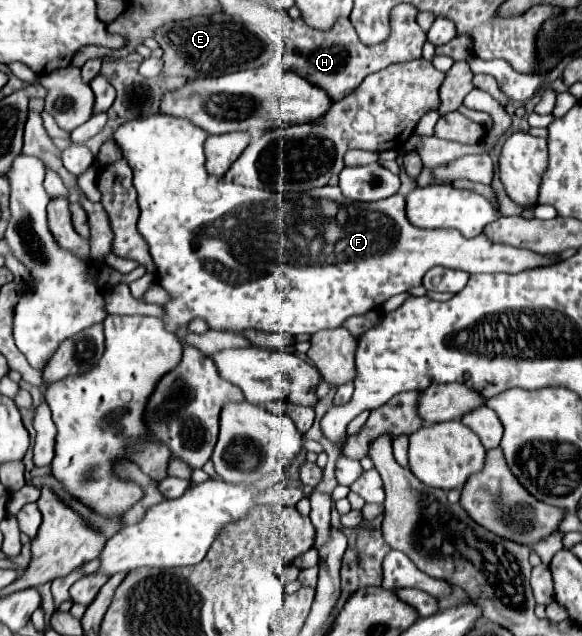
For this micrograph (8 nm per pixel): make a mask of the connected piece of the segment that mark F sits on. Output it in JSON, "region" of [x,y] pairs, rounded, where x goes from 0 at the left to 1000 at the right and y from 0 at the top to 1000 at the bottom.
{"region":[[[280,178],[259,181],[259,184],[253,184],[253,187],[232,187],[232,190],[222,190],[222,193],[208,197],[208,200],[198,206],[198,212],[194,212],[194,219],[201,222],[201,228],[211,234],[211,244],[215,244],[215,250],[218,250],[222,263],[229,266],[229,291],[232,291],[232,297],[235,297],[235,316],[239,316],[239,329],[242,329],[242,338],[239,338],[239,347],[235,347],[235,363],[242,366],[242,373],[249,376],[249,382],[256,385],[256,398],[259,398],[259,404],[263,404],[263,410],[266,410],[266,417],[270,417],[270,436],[273,436],[277,451],[297,467],[297,473],[284,480],[284,498],[280,498],[280,505],[284,505],[287,520],[301,520],[304,514],[321,511],[332,498],[349,498],[349,502],[356,505],[359,517],[373,517],[373,520],[383,520],[383,517],[411,517],[411,520],[414,520],[414,517],[442,517],[442,520],[469,520],[469,524],[497,524],[497,527],[514,527],[514,524],[531,524],[531,527],[534,527],[534,524],[552,520],[552,517],[576,517],[576,514],[589,511],[593,502],[600,502],[600,498],[607,498],[607,495],[624,495],[624,492],[631,492],[631,489],[637,489],[637,486],[655,486],[658,476],[662,476],[665,470],[672,470],[675,464],[686,464],[686,461],[696,461],[696,458],[703,458],[703,454],[710,454],[710,451],[727,448],[727,432],[730,432],[741,420],[747,420],[747,417],[761,417],[761,420],[771,420],[771,423],[792,423],[792,426],[799,426],[799,429],[861,429],[861,426],[864,426],[864,429],[892,429],[892,426],[899,426],[899,423],[930,420],[930,417],[947,417],[947,414],[957,410],[954,401],[923,401],[923,398],[916,398],[916,395],[902,395],[902,392],[888,392],[888,388],[875,388],[875,385],[861,385],[861,382],[844,382],[833,369],[802,376],[802,373],[796,373],[789,363],[761,363],[761,360],[737,363],[737,360],[716,360],[716,357],[710,357],[710,354],[699,347],[699,341],[696,341],[696,310],[686,307],[686,303],[675,307],[675,310],[668,310],[668,313],[644,316],[644,319],[617,319],[617,316],[600,316],[600,313],[593,313],[589,303],[582,300],[582,294],[565,294],[565,291],[558,291],[558,294],[552,294],[552,297],[538,297],[538,300],[521,303],[521,310],[517,310],[517,325],[510,325],[510,319],[507,319],[507,325],[497,325],[493,332],[490,332],[490,329],[479,329],[479,319],[476,319],[479,310],[476,310],[473,303],[466,303],[466,313],[462,313],[462,303],[452,300],[452,297],[438,297],[438,300],[435,300],[431,294],[414,294],[414,291],[407,291],[407,288],[390,288],[383,278],[366,278],[366,275],[359,275],[359,272],[352,269],[352,241],[349,241],[349,237],[352,237],[349,228],[352,228],[352,219],[356,219],[356,215],[359,215],[356,206],[335,200],[335,197],[325,193],[321,187],[308,187],[308,184],[297,184],[297,181],[280,181]]]}

